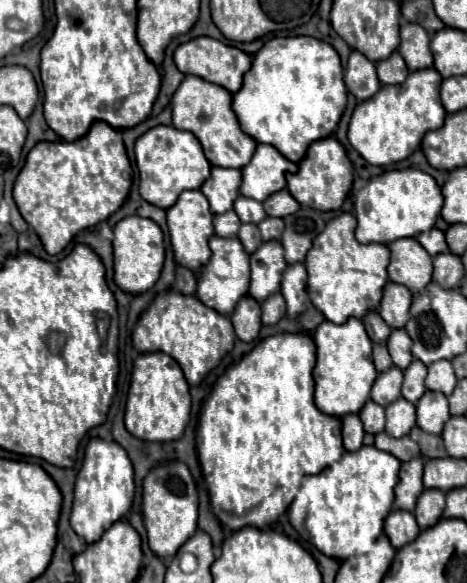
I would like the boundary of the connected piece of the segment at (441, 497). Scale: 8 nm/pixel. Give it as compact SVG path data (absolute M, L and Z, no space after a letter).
M438 488L424 490L420 494L420 498L416 502L416 510L414 510L420 530L432 526L432 522L438 522L442 518L444 506L446 506L446 494L442 490L438 490Z

